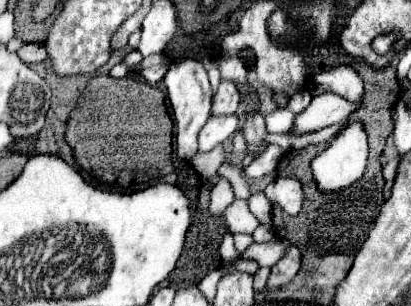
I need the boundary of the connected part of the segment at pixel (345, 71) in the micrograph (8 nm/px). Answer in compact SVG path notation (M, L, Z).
M341 65L341 67L319 73L313 79L313 87L309 91L313 95L331 91L331 93L337 93L337 95L345 97L347 101L357 101L363 95L363 79L353 67Z

